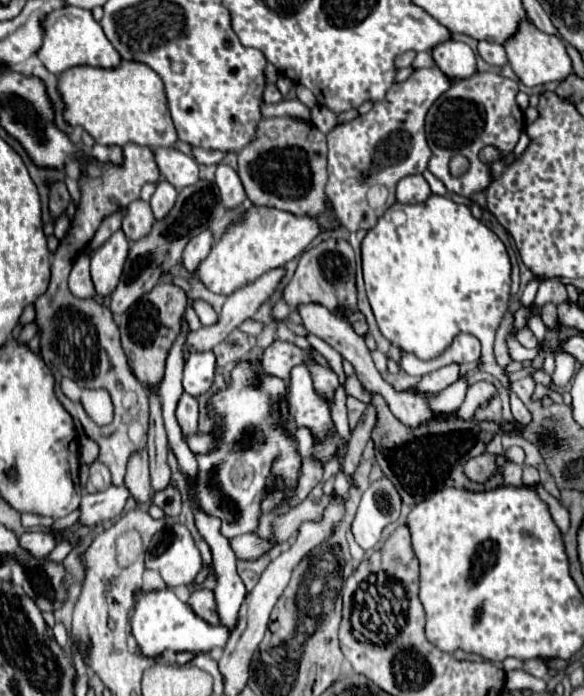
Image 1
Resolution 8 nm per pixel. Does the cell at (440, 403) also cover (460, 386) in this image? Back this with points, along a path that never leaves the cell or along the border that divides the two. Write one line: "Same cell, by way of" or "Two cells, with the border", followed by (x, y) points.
Same cell, by way of (451, 397)

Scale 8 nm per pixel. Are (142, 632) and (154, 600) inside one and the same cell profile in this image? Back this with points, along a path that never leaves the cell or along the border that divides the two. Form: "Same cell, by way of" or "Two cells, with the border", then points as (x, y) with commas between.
Same cell, by way of (143, 633)

